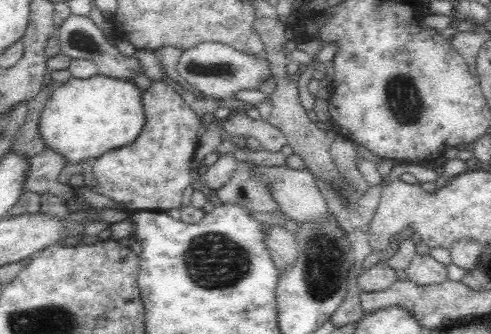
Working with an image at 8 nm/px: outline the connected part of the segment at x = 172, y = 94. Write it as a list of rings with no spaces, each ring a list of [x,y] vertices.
[[[151,81],[149,87],[141,91],[141,105],[145,111],[143,131],[139,133],[139,137],[133,143],[129,143],[121,149],[111,149],[95,161],[93,171],[95,171],[99,187],[93,187],[93,191],[113,199],[127,211],[163,211],[163,213],[167,213],[169,209],[181,209],[183,191],[187,185],[193,183],[191,161],[193,161],[195,149],[199,145],[197,131],[201,127],[201,121],[197,119],[197,115],[191,111],[191,107],[181,97],[181,89],[177,85],[171,85],[165,81]]]

